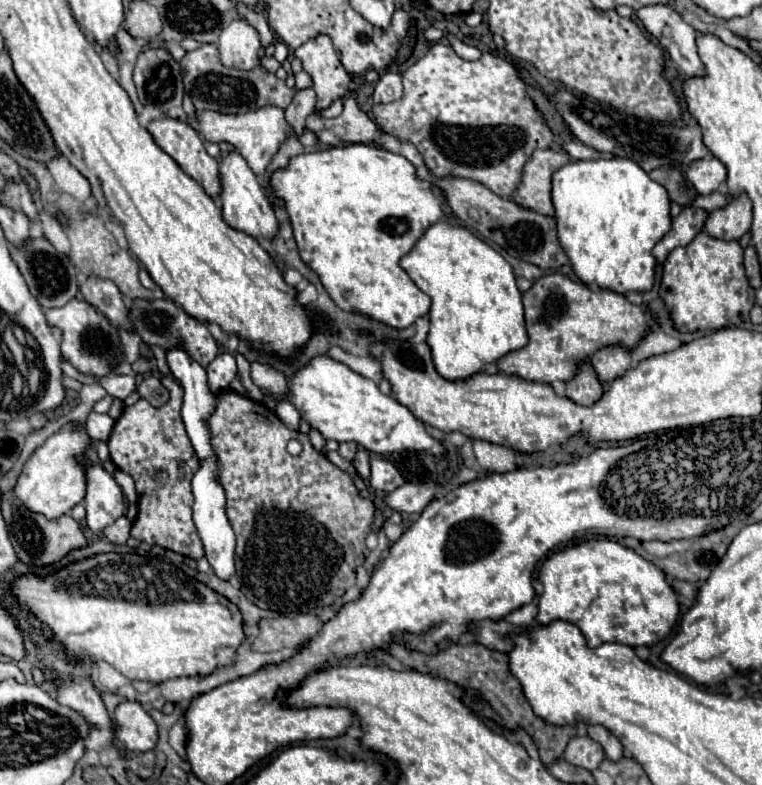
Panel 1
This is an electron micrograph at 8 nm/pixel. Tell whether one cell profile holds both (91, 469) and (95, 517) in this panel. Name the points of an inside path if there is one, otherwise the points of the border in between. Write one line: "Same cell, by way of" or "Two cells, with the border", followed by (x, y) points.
Same cell, by way of (94, 516)

